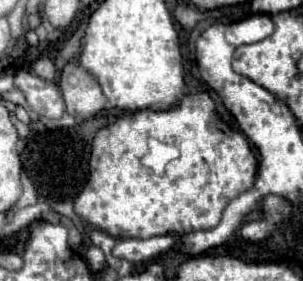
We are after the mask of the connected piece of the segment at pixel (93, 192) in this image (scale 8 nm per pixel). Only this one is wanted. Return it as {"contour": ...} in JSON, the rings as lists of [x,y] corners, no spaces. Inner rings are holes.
{"contour":[[[196,92],[196,94],[188,94],[184,96],[176,108],[168,110],[168,112],[152,112],[152,110],[140,110],[140,112],[132,112],[132,114],[126,114],[122,118],[118,118],[114,124],[98,130],[98,134],[94,136],[94,142],[92,142],[92,154],[90,154],[90,178],[84,186],[84,190],[76,196],[74,200],[74,212],[86,220],[88,224],[108,232],[110,236],[114,238],[150,238],[154,234],[184,234],[184,232],[192,232],[192,230],[210,230],[214,226],[218,226],[220,218],[222,218],[222,210],[224,210],[224,194],[226,194],[226,204],[234,198],[240,196],[240,192],[246,192],[252,188],[254,180],[256,180],[256,174],[258,174],[258,160],[256,156],[252,154],[250,150],[250,144],[246,140],[244,134],[240,132],[232,132],[216,114],[216,102],[206,94],[206,92]],[[150,138],[156,138],[156,140],[164,140],[168,144],[174,144],[178,150],[180,150],[180,158],[168,162],[166,170],[162,176],[154,174],[150,168],[142,166],[142,156],[148,154],[148,140]]]}

